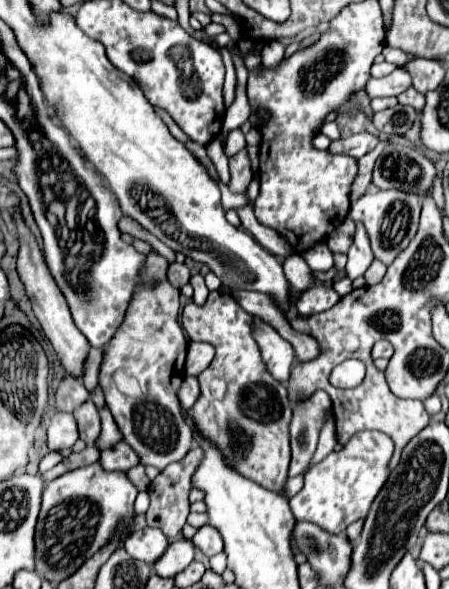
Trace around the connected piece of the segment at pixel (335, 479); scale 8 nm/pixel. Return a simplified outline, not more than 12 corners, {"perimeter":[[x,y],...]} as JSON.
{"perimeter":[[356,433],[304,475],[294,517],[344,533],[388,481],[394,443]]}

